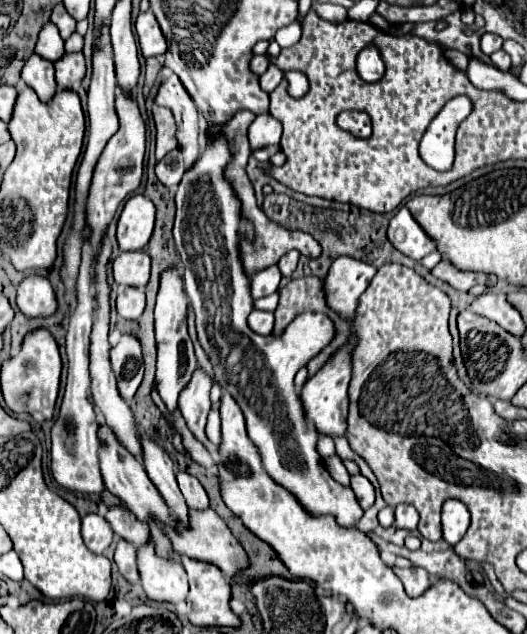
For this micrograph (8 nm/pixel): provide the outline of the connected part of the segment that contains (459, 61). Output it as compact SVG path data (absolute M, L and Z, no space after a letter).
M445 48L444 55L454 67L462 71L467 70L469 59L465 54L455 49Z

